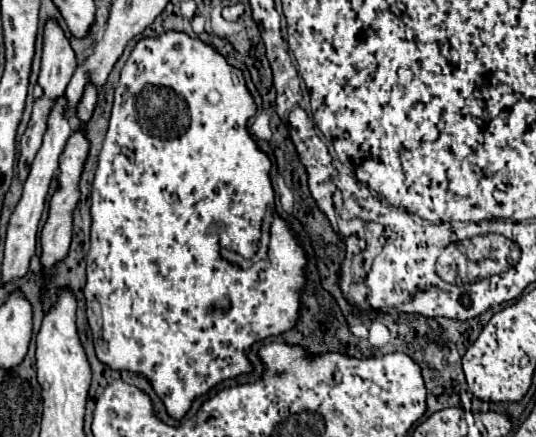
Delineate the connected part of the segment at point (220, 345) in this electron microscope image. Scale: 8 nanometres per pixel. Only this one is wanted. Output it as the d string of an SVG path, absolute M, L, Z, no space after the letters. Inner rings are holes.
M164 31L158 37L140 39L122 69L120 83L114 93L110 127L98 157L90 194L92 222L90 248L86 257L88 283L84 287L86 315L94 337L96 357L114 371L132 371L144 375L152 383L156 395L162 399L172 419L182 419L190 411L194 399L206 395L218 383L226 379L234 379L244 373L252 373L254 367L248 359L248 349L256 341L290 331L292 327L296 327L300 319L300 309L302 309L300 295L306 285L308 253L304 251L296 233L282 217L274 217L270 225L266 221L268 207L272 207L274 203L274 189L270 183L272 161L256 145L256 141L246 129L246 123L254 113L256 113L256 103L246 87L242 71L232 67L212 45L206 45L198 37L192 39L180 31ZM176 43L180 43L180 49L174 49Z

